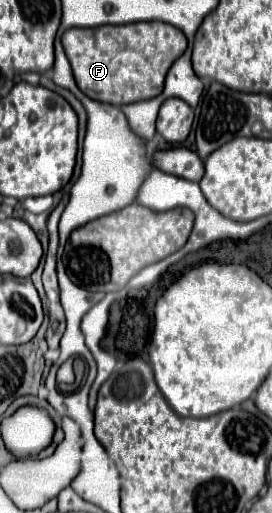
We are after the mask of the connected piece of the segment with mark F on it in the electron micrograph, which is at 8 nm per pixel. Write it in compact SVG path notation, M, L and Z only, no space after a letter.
M138 22L122 26L100 26L100 28L70 28L62 34L64 52L72 64L72 72L78 88L92 100L108 104L132 104L138 100L154 98L164 88L164 76L172 62L186 50L186 36L172 24L166 22Z

